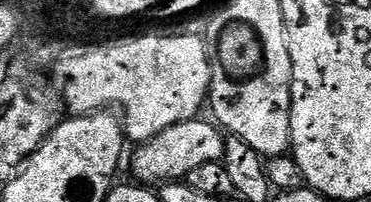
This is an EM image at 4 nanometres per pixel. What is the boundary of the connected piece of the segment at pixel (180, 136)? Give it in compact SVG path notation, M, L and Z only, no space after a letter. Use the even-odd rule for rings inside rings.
M196 118L191 121L183 121L181 124L172 125L171 128L164 129L159 136L151 140L140 143L131 160L131 170L138 183L146 185L163 184L170 181L180 181L186 179L192 169L199 168L200 165L213 162L221 162L225 154L224 133L214 124L210 124Z

